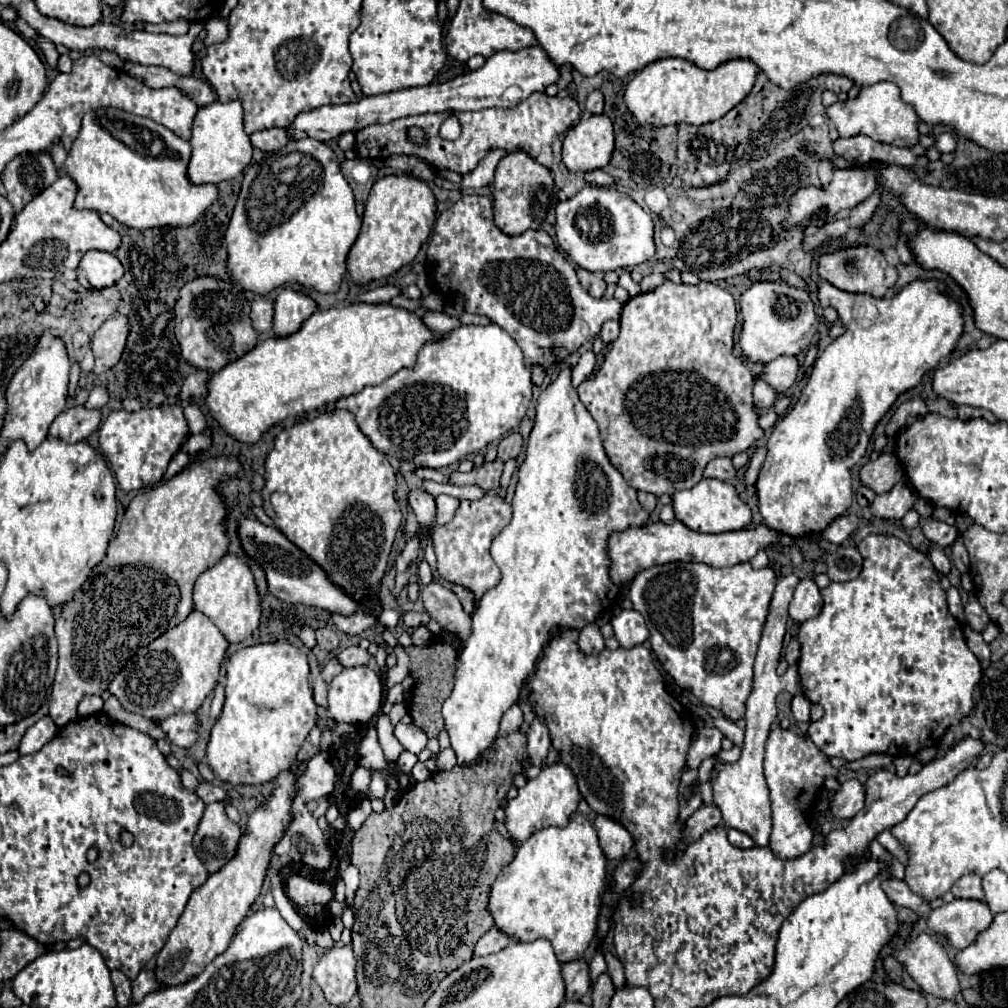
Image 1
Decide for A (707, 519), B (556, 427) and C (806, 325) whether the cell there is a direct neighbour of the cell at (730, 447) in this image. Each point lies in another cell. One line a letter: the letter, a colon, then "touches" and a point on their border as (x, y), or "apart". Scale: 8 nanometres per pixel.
A: touches (689, 488)
B: touches (602, 442)
C: touches (743, 358)

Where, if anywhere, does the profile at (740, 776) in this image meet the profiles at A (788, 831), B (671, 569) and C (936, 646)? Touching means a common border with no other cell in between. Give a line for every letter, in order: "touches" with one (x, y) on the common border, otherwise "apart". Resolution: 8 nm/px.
A: touches (768, 786)
B: touches (758, 647)
C: touches (800, 678)

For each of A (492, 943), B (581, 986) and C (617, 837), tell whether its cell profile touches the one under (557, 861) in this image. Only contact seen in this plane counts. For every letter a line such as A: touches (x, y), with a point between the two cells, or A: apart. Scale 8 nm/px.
A: touches (503, 932)
B: touches (571, 960)
C: touches (598, 841)

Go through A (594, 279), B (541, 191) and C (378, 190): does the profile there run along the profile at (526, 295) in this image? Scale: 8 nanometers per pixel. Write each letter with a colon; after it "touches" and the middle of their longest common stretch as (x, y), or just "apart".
A: touches (583, 288)
B: touches (505, 232)
C: touches (431, 228)

